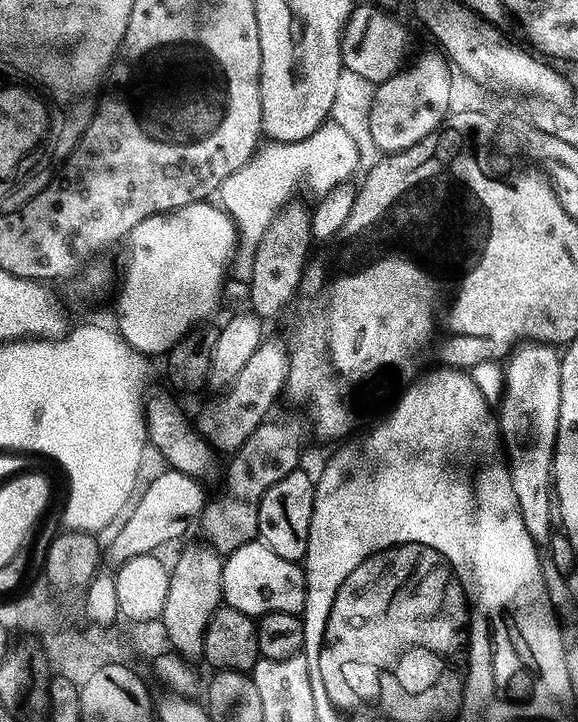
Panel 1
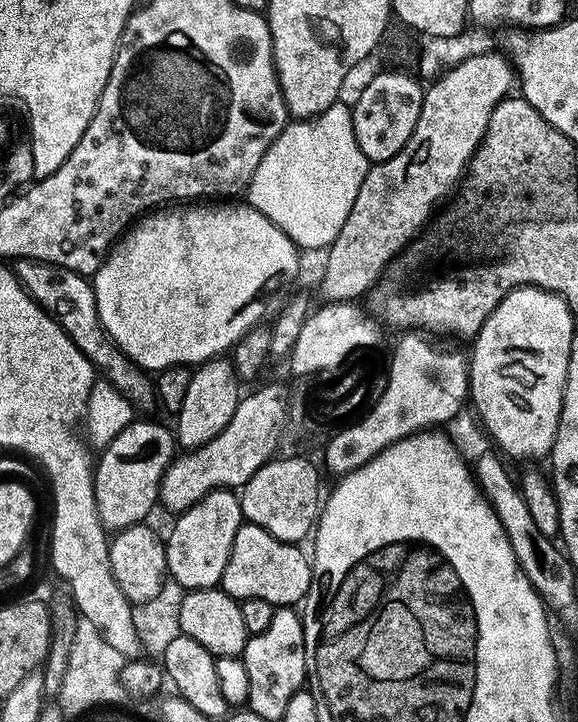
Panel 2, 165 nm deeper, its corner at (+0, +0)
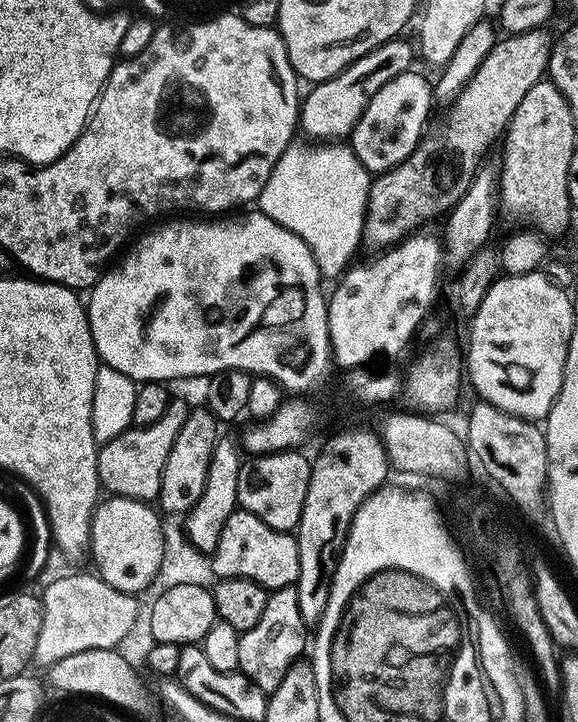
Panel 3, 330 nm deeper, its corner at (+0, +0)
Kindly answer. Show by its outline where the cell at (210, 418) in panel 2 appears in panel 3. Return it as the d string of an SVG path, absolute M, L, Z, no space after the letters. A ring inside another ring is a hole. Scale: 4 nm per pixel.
M193 407L189 411L186 426L178 430L178 438L174 438L174 446L170 446L166 470L162 470L162 486L158 497L158 508L161 513L172 518L183 517L194 506L194 502L202 498L206 474L210 470L210 458L214 454L214 446L218 439L216 427L218 427L216 416L208 411L207 407Z

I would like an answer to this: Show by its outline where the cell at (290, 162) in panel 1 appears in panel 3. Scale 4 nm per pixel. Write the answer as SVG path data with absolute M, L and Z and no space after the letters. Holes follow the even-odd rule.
M293 142L278 158L273 166L266 186L260 191L259 211L271 220L280 223L286 230L292 231L305 240L306 246L313 252L321 277L339 278L348 271L353 263L352 255L356 247L361 247L364 234L364 215L368 209L368 195L373 177L366 166L358 162L351 147L344 142Z

